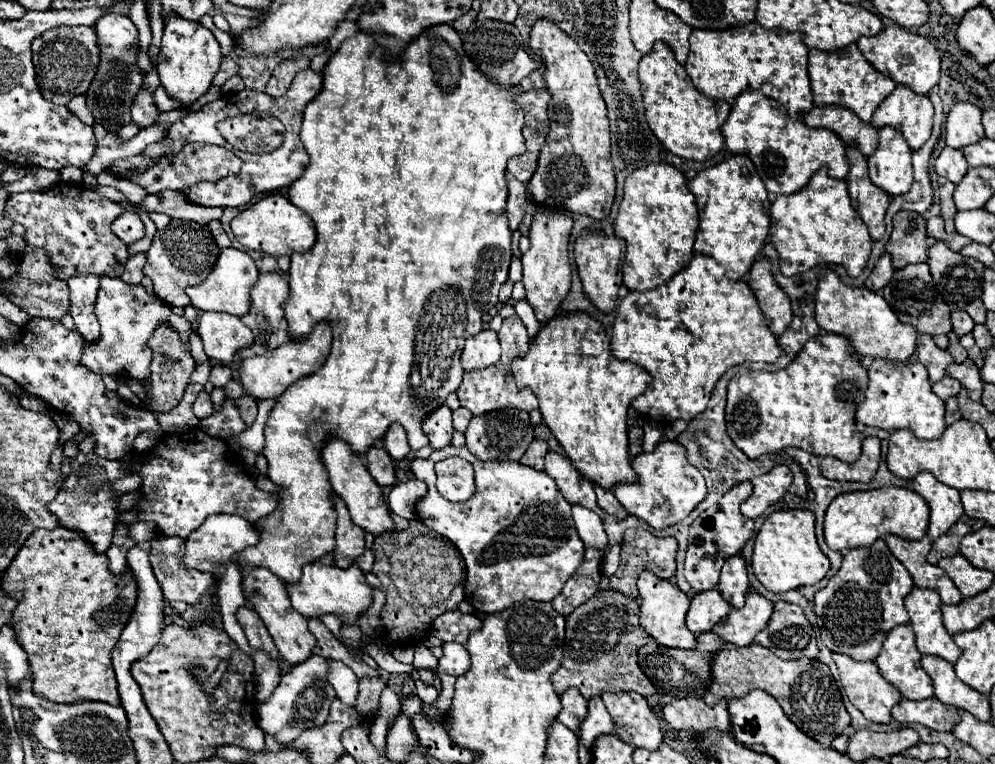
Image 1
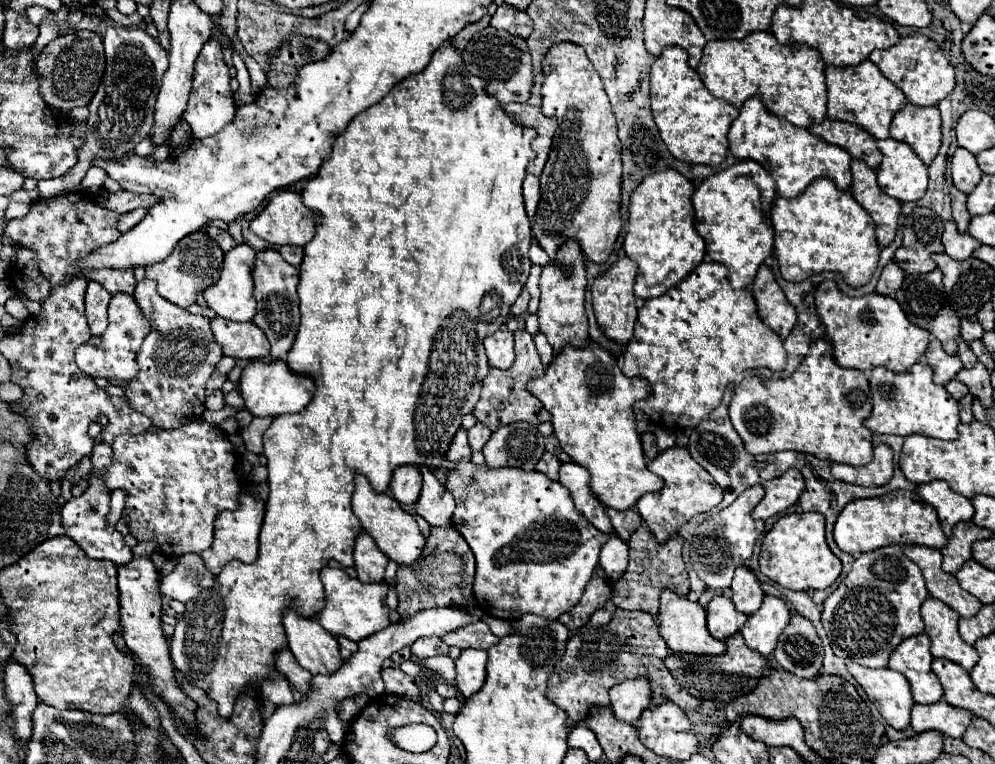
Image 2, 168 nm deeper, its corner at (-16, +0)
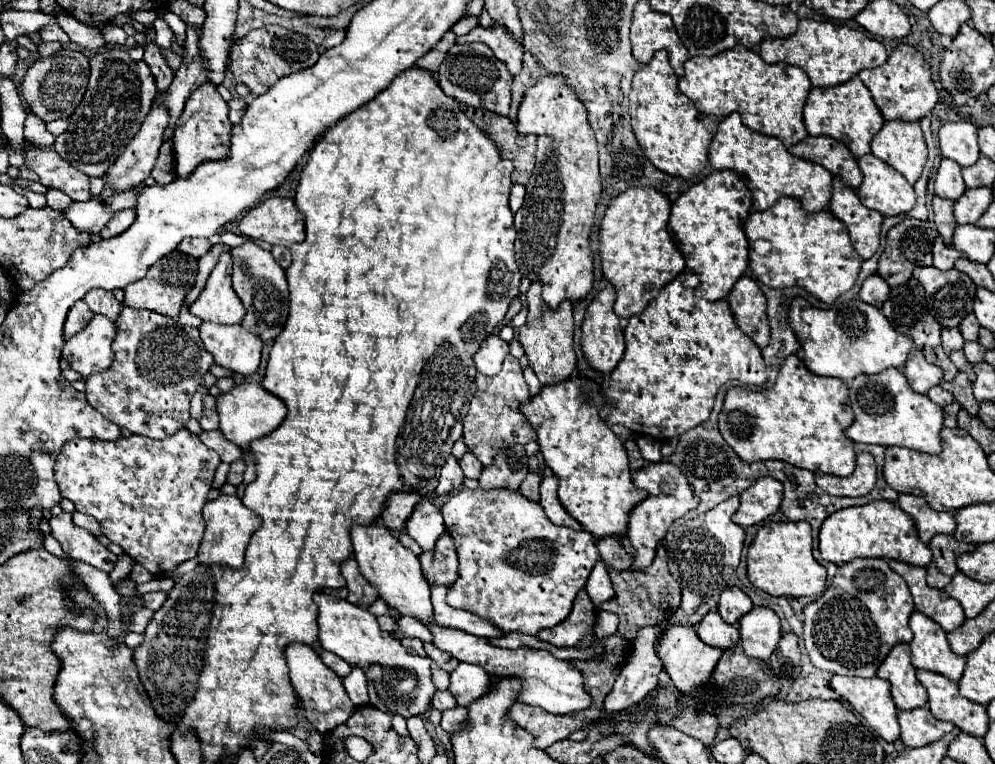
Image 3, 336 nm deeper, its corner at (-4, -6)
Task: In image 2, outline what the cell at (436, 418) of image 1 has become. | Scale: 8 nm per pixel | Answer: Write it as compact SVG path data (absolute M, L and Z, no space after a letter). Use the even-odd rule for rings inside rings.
M460 429L448 449L448 461L452 463L460 463L460 461L470 461L470 445L468 445L468 439L466 439L466 429Z

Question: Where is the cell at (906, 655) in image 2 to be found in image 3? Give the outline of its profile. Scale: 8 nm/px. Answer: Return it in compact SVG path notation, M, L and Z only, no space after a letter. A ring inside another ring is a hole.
M908 643L892 647L884 663L878 667L878 677L890 681L892 697L898 709L926 707L928 693L916 679L916 667L912 665L912 651Z

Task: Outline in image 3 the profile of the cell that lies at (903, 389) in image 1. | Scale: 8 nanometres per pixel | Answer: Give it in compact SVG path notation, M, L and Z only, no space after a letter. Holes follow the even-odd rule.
M888 369L878 375L858 375L850 385L854 423L846 435L856 443L876 443L884 447L900 445L922 453L940 453L940 431L944 427L944 411L930 401L928 395L916 393L902 369Z

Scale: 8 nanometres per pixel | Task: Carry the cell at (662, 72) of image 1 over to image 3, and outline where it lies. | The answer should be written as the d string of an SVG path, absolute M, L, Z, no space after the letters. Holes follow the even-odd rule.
M658 51L648 65L642 65L632 79L630 93L630 117L632 131L644 149L644 155L656 169L670 175L692 179L708 163L708 147L718 131L720 119L714 115L702 115L696 103L680 93L678 77L668 63L668 53Z

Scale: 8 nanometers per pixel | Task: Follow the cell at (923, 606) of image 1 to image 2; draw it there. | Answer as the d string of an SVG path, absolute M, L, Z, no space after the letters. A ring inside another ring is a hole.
M928 597L922 605L922 619L926 623L926 635L930 637L930 653L940 659L954 661L962 665L966 671L978 663L978 653L972 645L964 643L958 635L958 619L960 615L952 611L942 601Z

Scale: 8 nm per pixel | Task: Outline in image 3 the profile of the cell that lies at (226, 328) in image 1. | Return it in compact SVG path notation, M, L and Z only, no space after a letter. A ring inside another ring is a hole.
M202 323L200 325L200 337L204 341L204 347L214 355L214 361L234 373L250 375L260 367L260 353L262 353L262 341L260 337L252 335L250 331L244 331L240 325L214 325L214 323Z

